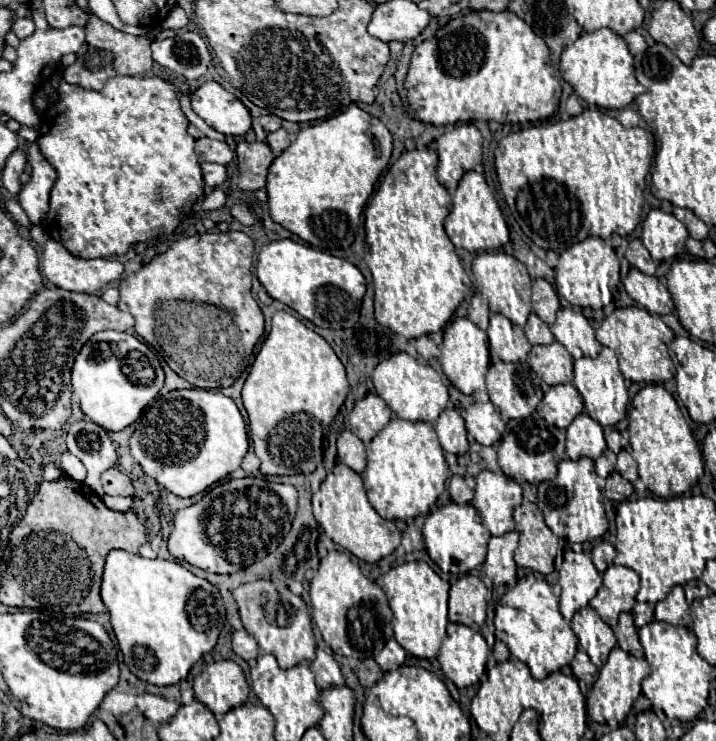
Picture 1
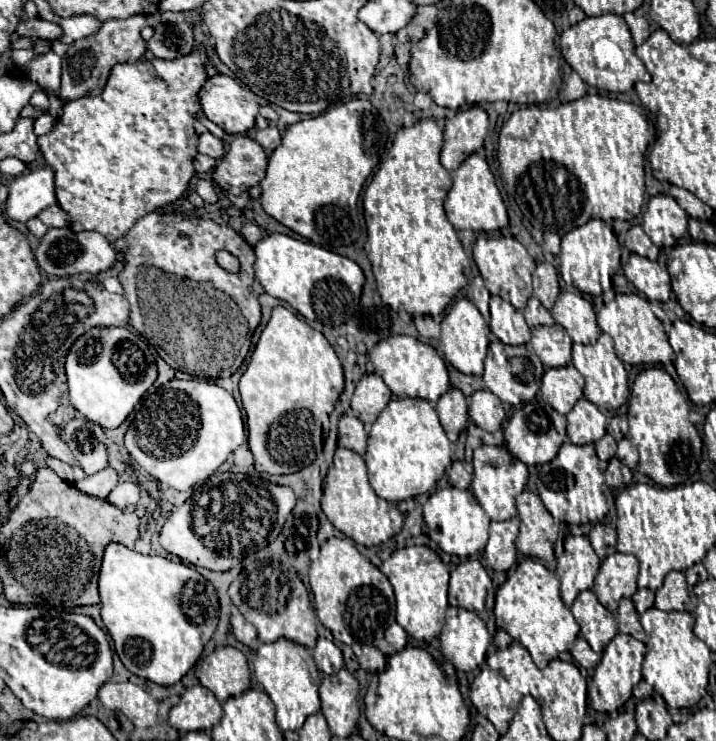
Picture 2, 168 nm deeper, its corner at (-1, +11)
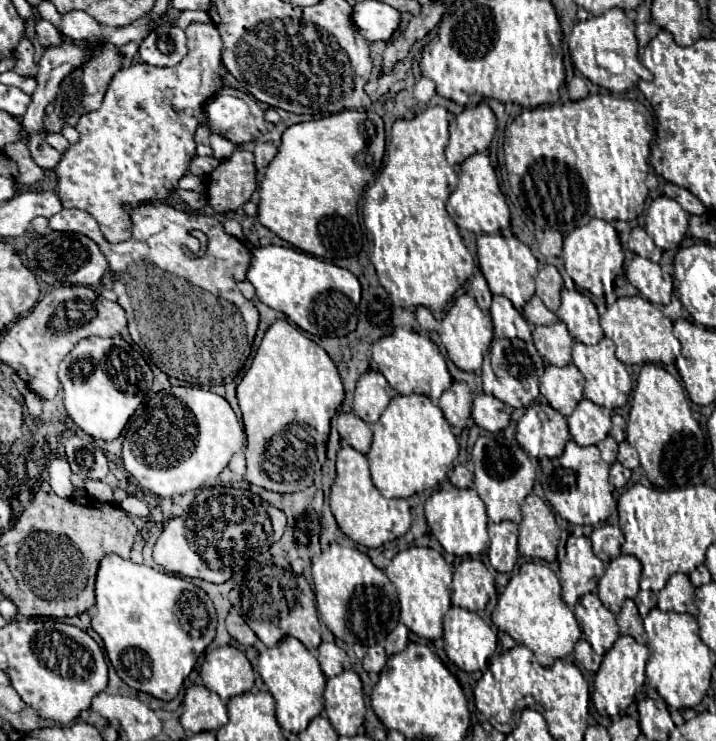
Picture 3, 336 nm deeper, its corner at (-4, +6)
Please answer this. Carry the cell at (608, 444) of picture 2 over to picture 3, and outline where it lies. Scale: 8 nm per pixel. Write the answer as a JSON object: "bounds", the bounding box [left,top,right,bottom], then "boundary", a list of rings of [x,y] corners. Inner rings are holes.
{"bounds":[596,436,618,464],"boundary":[[[606,436],[602,442],[596,444],[598,450],[602,452],[602,460],[608,462],[608,464],[614,464],[616,462],[616,456],[618,456],[618,442],[612,438],[612,436]]]}

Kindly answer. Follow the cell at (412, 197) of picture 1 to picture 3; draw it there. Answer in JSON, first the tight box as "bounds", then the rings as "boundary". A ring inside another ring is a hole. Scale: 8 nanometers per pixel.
{"bounds":[362,106,474,312],"boundary":[[[432,106],[432,108],[426,108],[424,112],[416,114],[412,120],[396,120],[394,126],[392,126],[392,140],[390,140],[390,148],[388,148],[388,162],[384,166],[384,170],[380,172],[380,176],[374,180],[372,186],[366,188],[366,194],[364,194],[364,208],[362,208],[362,218],[364,218],[364,224],[368,228],[368,240],[370,240],[370,262],[374,264],[378,278],[380,278],[380,284],[386,288],[386,292],[390,294],[392,302],[396,306],[402,306],[402,308],[418,308],[418,306],[426,306],[434,312],[440,312],[446,308],[446,304],[452,300],[454,292],[468,280],[468,276],[472,274],[472,268],[474,268],[474,258],[472,254],[468,252],[468,248],[464,246],[462,242],[462,236],[458,232],[458,226],[452,222],[452,218],[448,216],[446,212],[446,200],[448,196],[452,194],[452,190],[456,188],[458,184],[458,176],[454,172],[454,168],[448,164],[446,160],[446,144],[448,144],[448,110],[442,108],[442,106]]]}

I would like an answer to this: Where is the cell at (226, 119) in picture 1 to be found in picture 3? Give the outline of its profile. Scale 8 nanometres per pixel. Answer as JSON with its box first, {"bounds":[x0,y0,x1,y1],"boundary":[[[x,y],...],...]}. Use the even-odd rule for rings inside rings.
{"bounds":[206,88,264,146],"boundary":[[[234,88],[216,92],[206,108],[206,116],[206,124],[214,134],[238,146],[258,140],[260,126],[264,124],[264,110],[256,98]]]}

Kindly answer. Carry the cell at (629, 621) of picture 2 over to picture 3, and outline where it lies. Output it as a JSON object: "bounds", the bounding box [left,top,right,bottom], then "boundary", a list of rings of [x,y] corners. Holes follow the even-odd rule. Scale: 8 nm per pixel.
{"bounds":[616,600,646,644],"boundary":[[[626,600],[622,604],[622,610],[616,616],[616,620],[618,620],[618,626],[620,626],[620,634],[628,634],[636,642],[646,644],[646,630],[642,626],[642,618],[638,614],[638,608],[636,608],[636,604],[632,600]]]}

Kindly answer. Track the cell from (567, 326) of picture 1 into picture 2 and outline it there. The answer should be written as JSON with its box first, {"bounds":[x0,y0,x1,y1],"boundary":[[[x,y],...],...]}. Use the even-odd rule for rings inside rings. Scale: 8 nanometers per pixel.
{"bounds":[551,293,601,345],"boundary":[[[559,293],[551,315],[561,327],[565,327],[573,343],[587,345],[597,341],[601,335],[591,303],[587,303],[579,293]]]}

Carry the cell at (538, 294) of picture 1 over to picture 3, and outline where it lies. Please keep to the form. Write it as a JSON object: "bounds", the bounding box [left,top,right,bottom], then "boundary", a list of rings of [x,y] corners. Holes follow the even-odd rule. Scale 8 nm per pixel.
{"bounds":[536,266,564,312],"boundary":[[[544,266],[536,274],[536,296],[546,304],[548,310],[556,312],[560,306],[560,290],[564,282],[556,266]]]}

